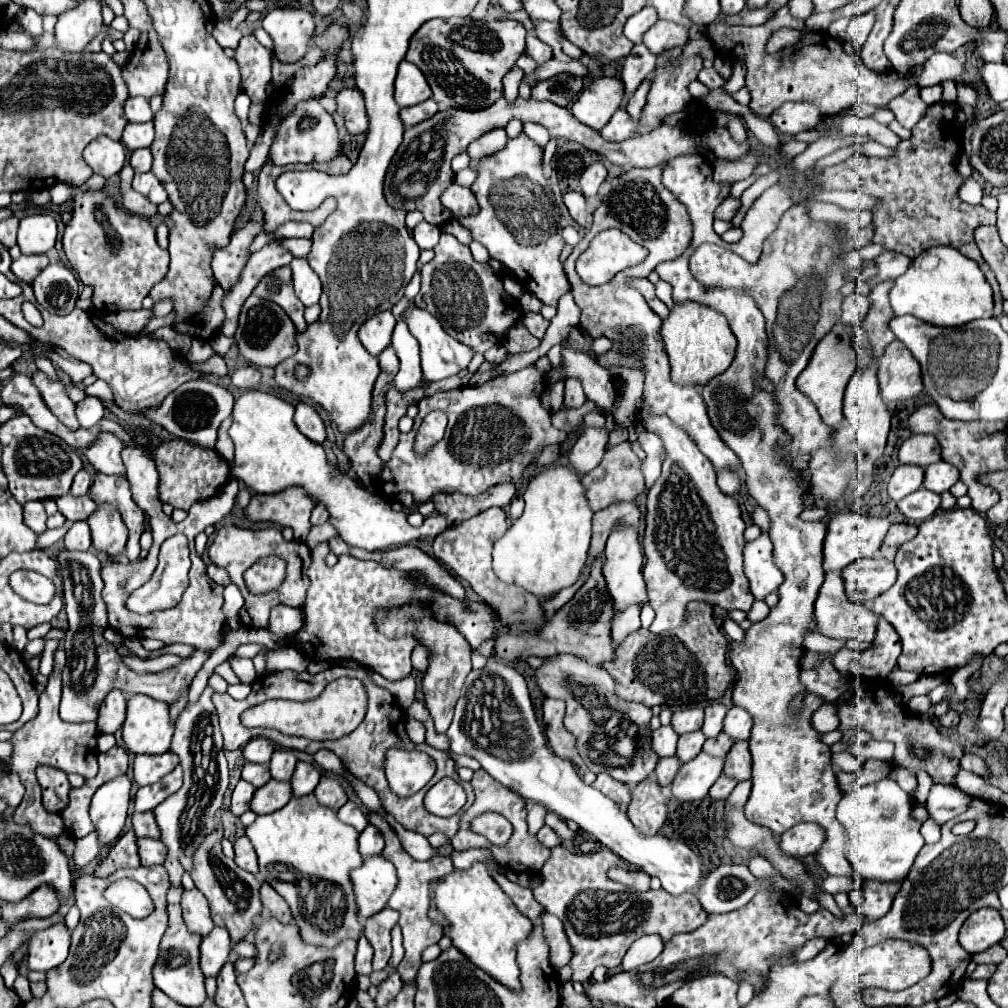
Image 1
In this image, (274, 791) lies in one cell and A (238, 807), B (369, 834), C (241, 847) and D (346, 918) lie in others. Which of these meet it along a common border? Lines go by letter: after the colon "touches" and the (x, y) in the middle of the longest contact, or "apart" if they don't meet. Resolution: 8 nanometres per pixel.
A: touches (251, 799)
B: apart
C: apart
D: touches (276, 809)

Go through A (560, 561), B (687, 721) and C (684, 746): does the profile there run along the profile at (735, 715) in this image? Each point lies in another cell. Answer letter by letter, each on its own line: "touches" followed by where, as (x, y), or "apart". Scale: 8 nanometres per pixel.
A: apart
B: apart
C: apart

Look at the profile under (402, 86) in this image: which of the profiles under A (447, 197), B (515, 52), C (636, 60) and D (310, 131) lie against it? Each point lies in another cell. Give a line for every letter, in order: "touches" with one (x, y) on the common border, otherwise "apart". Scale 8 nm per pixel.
A: apart
B: touches (423, 75)
C: apart
D: apart

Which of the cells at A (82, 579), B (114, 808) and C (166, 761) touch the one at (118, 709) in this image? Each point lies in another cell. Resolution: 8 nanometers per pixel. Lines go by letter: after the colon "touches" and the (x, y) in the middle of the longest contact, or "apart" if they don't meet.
A: touches (105, 697)
B: apart
C: apart

